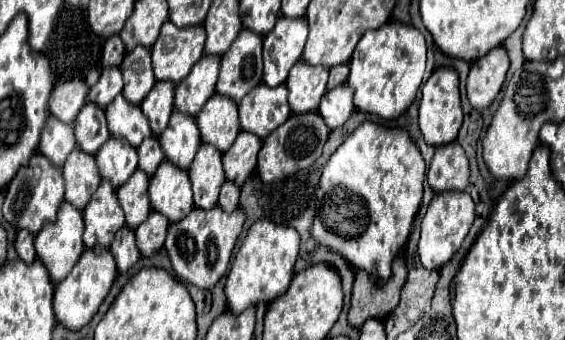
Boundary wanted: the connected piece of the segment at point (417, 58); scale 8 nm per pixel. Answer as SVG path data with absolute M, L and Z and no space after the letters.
M389 21L383 27L375 31L365 31L355 47L355 53L349 61L349 77L347 87L353 89L353 103L359 111L379 115L383 119L397 119L401 113L407 111L407 107L413 103L419 85L423 81L425 73L425 39L419 29L413 25L401 23L401 21Z

